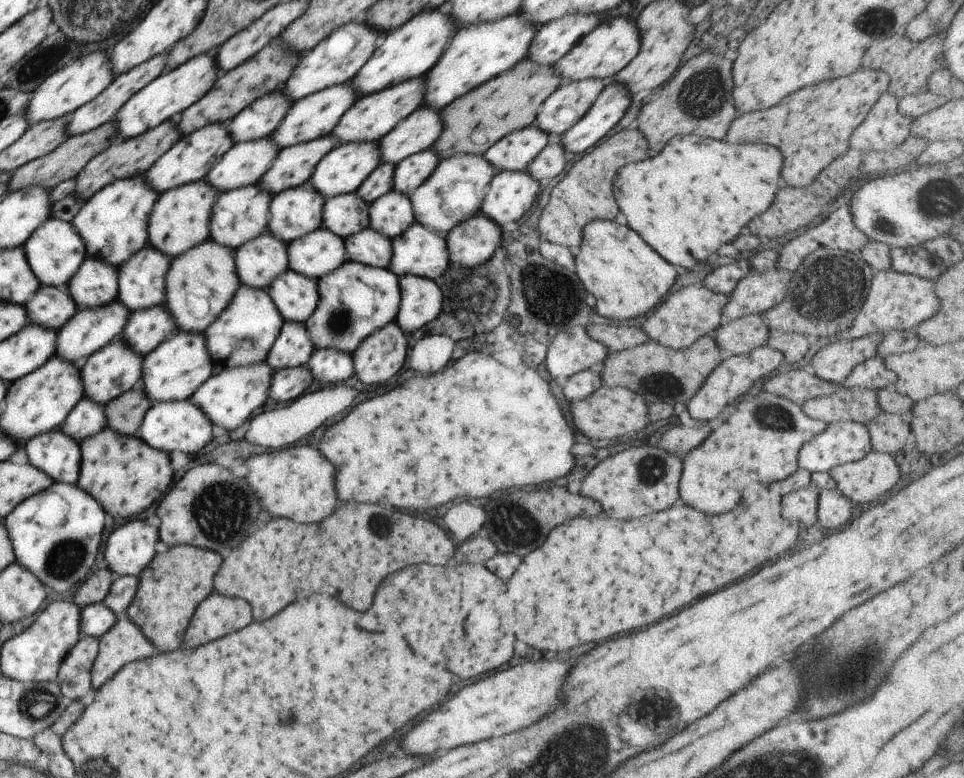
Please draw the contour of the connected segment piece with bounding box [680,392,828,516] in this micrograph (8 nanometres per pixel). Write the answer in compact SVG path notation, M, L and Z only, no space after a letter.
M767 392L746 398L724 420L724 424L720 424L684 458L680 498L688 506L696 506L696 510L708 516L730 512L740 502L740 496L748 484L770 484L794 474L798 470L796 456L802 444L826 428L828 424L806 416L802 406L788 398Z

